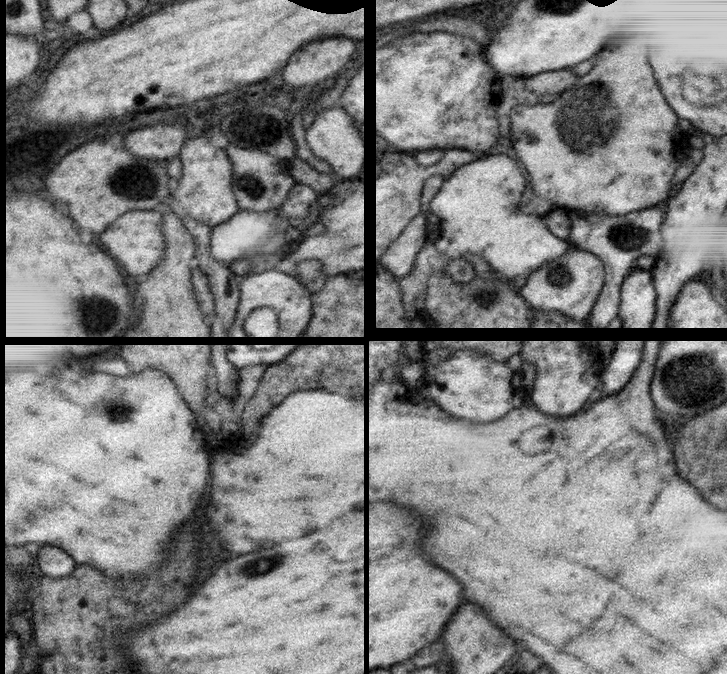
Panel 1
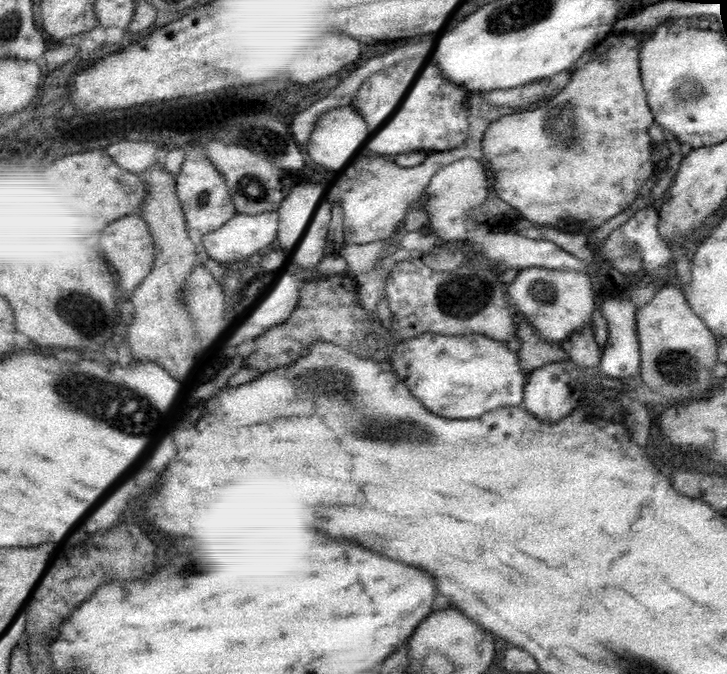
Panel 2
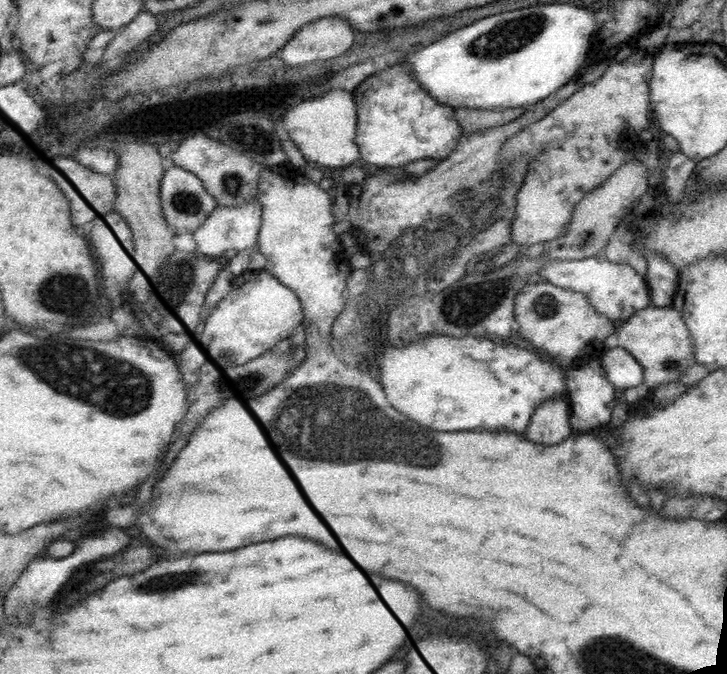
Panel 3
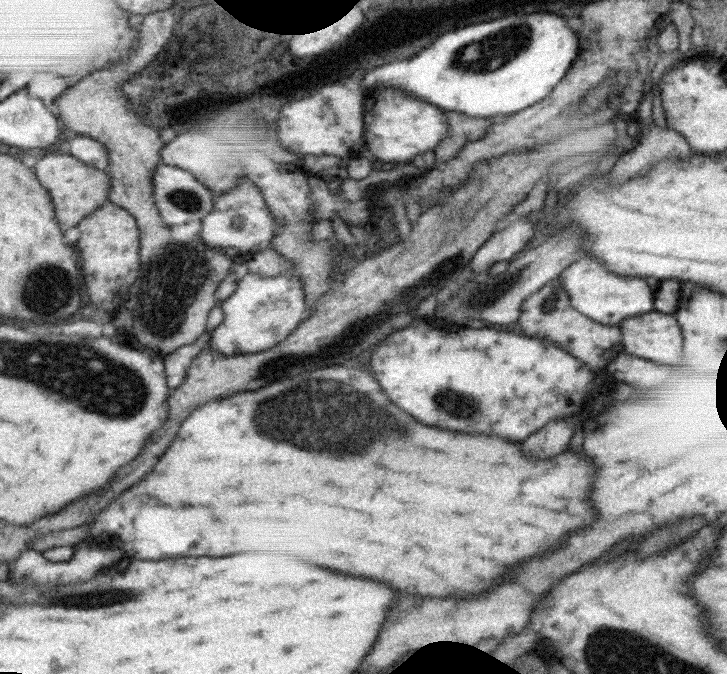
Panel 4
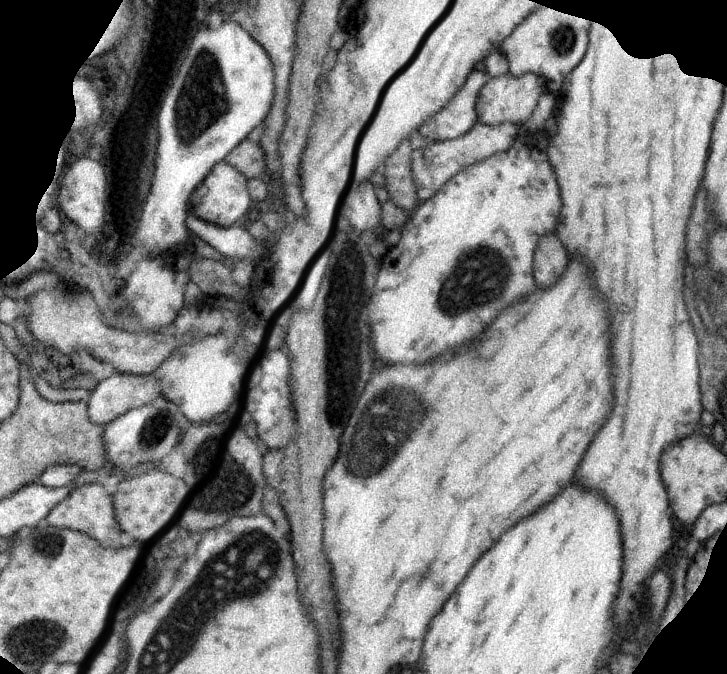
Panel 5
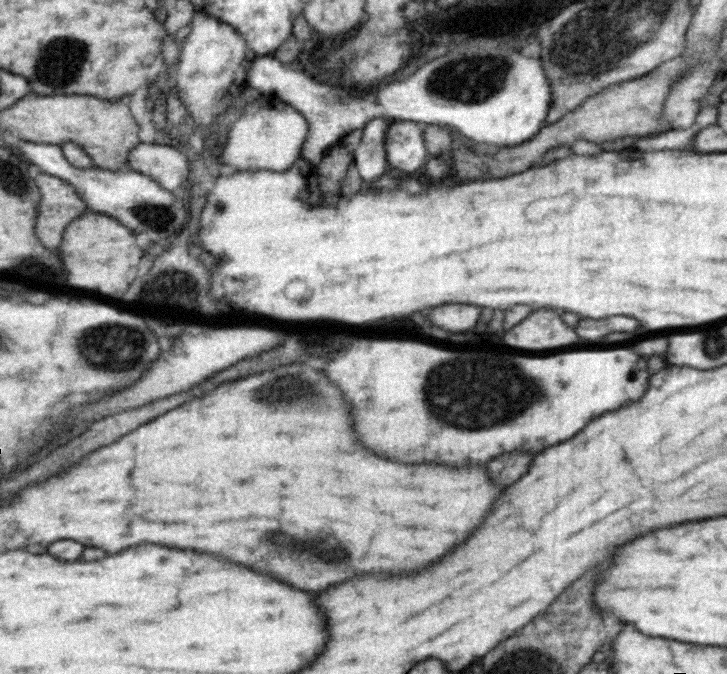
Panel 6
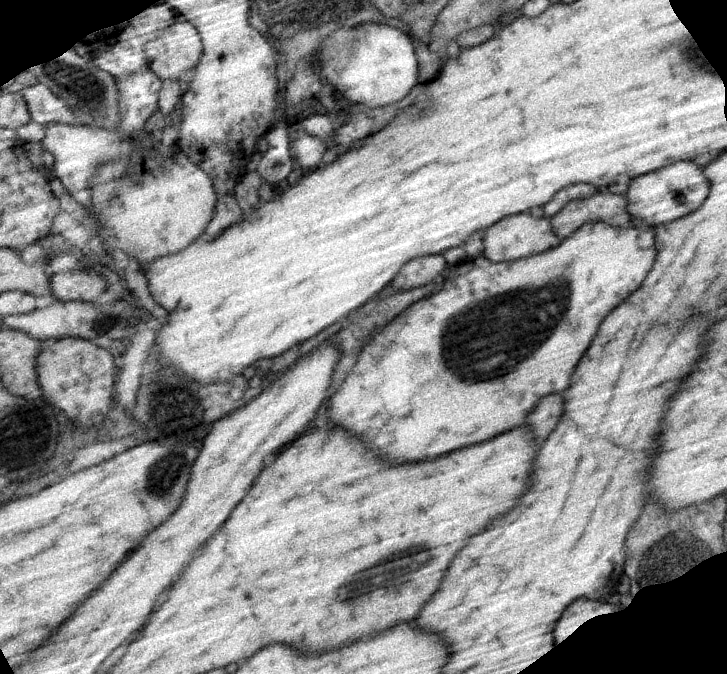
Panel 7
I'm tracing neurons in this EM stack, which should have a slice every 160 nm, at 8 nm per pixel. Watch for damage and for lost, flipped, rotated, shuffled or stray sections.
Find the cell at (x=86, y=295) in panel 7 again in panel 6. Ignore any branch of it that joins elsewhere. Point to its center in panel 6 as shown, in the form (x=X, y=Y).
(x=169, y=167)

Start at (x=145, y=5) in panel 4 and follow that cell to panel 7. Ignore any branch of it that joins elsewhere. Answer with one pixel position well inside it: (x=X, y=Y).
(x=9, y=108)

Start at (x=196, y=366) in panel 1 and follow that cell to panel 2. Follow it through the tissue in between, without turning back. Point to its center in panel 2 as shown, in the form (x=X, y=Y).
(x=166, y=332)

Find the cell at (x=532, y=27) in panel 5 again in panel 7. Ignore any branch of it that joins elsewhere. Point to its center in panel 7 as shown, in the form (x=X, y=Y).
(x=669, y=192)

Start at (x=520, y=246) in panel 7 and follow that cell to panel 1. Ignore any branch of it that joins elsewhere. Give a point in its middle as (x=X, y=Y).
(x=571, y=285)

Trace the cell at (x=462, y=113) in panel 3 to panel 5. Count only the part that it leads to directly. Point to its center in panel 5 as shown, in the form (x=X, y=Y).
(x=248, y=158)

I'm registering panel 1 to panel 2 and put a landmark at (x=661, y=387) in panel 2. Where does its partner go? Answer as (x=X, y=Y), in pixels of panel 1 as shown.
(x=669, y=393)

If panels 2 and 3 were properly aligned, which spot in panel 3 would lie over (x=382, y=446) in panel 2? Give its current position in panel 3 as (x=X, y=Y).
(x=386, y=460)

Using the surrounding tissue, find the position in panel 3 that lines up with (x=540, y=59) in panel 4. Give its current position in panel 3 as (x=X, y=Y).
(x=538, y=61)

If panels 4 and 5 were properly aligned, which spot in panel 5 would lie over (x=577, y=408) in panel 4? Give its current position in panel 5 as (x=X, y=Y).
(x=532, y=192)

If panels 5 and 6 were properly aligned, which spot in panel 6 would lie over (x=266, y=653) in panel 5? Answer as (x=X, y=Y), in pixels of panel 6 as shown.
(x=47, y=422)

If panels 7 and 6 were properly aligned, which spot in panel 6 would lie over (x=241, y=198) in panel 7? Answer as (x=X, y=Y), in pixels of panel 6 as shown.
(x=323, y=166)

